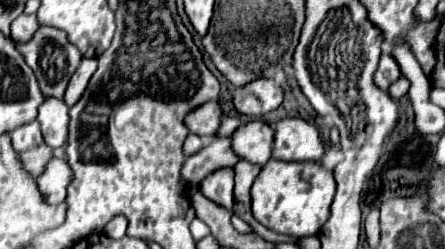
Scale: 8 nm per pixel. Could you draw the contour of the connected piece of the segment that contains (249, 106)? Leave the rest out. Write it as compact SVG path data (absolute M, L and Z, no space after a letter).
M254 80L244 88L232 90L234 108L244 116L260 118L272 110L276 110L284 100L284 90L274 84L274 80Z

